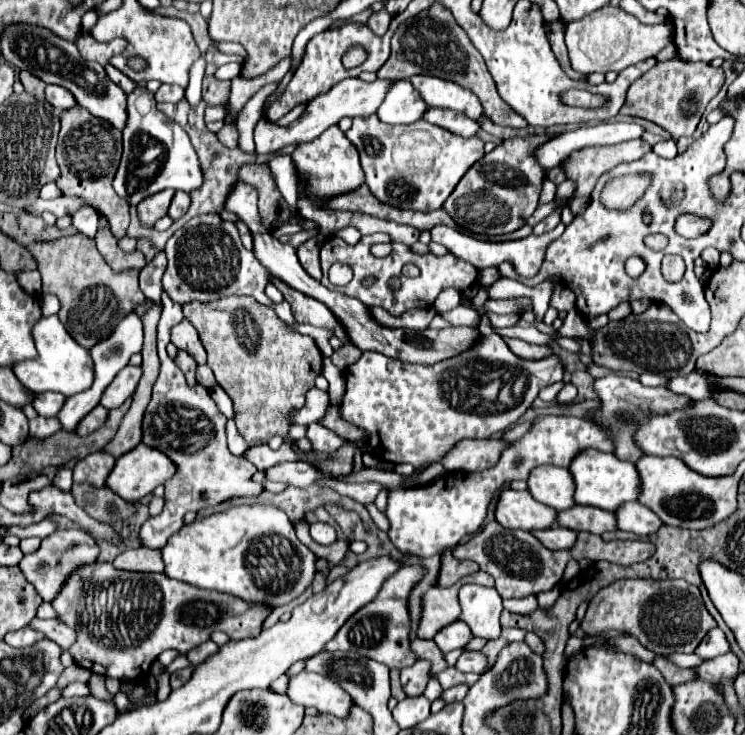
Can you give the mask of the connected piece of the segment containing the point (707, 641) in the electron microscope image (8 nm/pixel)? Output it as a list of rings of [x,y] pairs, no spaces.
[[[721,628],[709,630],[695,650],[695,654],[701,658],[715,658],[715,656],[721,656],[725,652],[729,652],[729,642],[727,642]]]

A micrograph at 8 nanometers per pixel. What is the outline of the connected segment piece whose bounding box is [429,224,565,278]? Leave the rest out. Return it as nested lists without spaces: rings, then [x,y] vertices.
[[[445,224],[433,226],[433,228],[429,230],[429,234],[431,234],[431,240],[433,240],[433,242],[443,244],[453,256],[471,262],[477,270],[485,270],[485,268],[497,266],[497,264],[501,264],[501,262],[509,262],[509,264],[515,268],[515,272],[517,272],[519,276],[523,276],[523,278],[533,278],[533,276],[539,274],[539,270],[541,270],[541,266],[543,266],[547,246],[549,246],[553,240],[557,240],[557,238],[563,234],[563,230],[565,230],[565,226],[559,224],[557,228],[553,228],[553,230],[547,232],[547,234],[541,234],[541,236],[531,234],[531,236],[527,236],[527,238],[521,238],[521,240],[507,240],[507,242],[479,240],[467,236],[467,234],[461,234],[461,232],[457,232],[455,228],[449,228],[449,226],[445,226]]]

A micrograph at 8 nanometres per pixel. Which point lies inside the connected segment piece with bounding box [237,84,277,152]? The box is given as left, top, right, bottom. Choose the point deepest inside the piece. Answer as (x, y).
(249, 115)

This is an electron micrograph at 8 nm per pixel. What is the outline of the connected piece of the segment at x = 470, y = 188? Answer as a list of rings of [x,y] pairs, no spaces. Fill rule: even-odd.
[[[531,136],[525,140],[503,140],[495,150],[485,154],[461,178],[457,188],[451,192],[449,200],[445,200],[443,206],[447,208],[449,216],[461,228],[483,236],[509,234],[521,228],[539,204],[541,180],[545,176],[545,170],[533,160],[533,150],[545,140],[547,138],[541,136]]]

